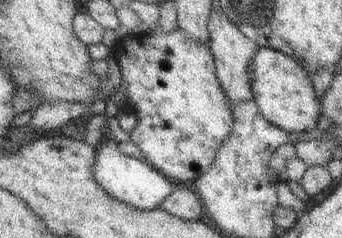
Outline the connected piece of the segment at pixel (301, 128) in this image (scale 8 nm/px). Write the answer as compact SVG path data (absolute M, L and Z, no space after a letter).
M258 47L251 64L251 84L254 101L261 114L274 126L287 133L314 132L322 115L322 102L318 97L311 74L292 56L274 48Z

